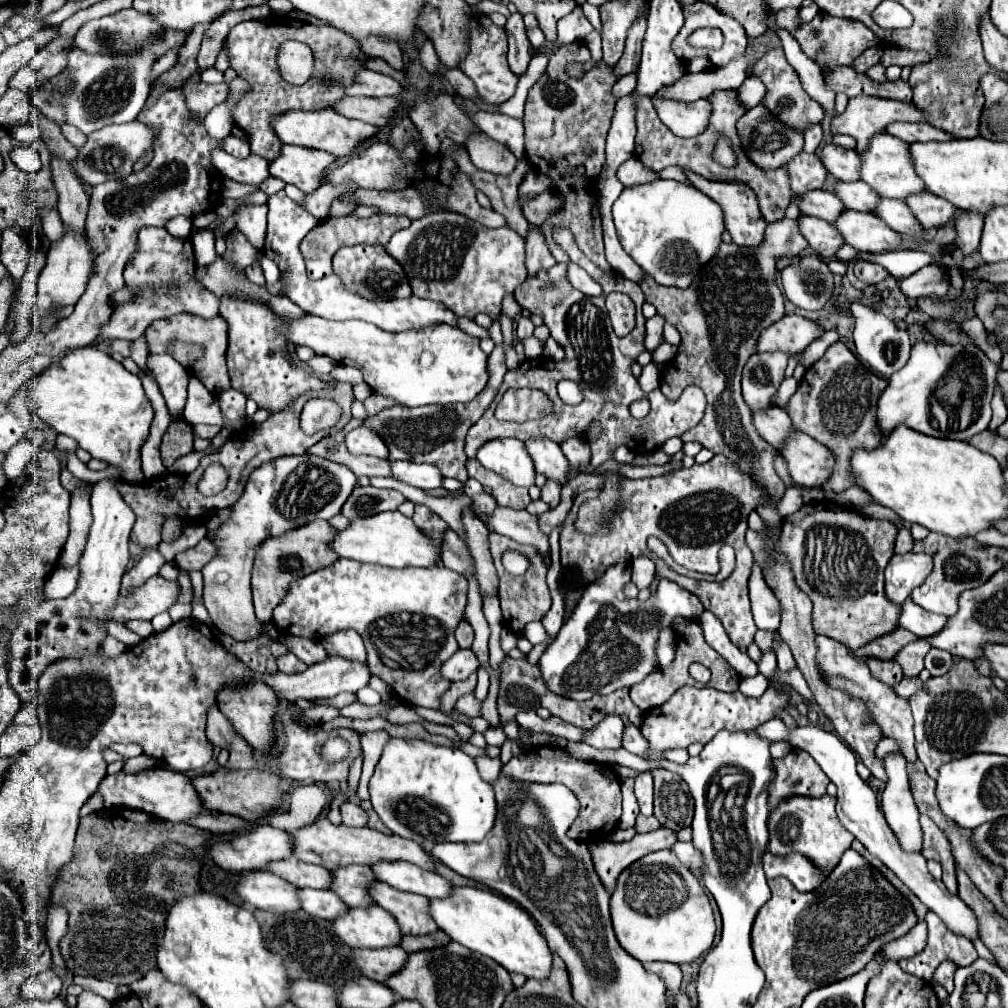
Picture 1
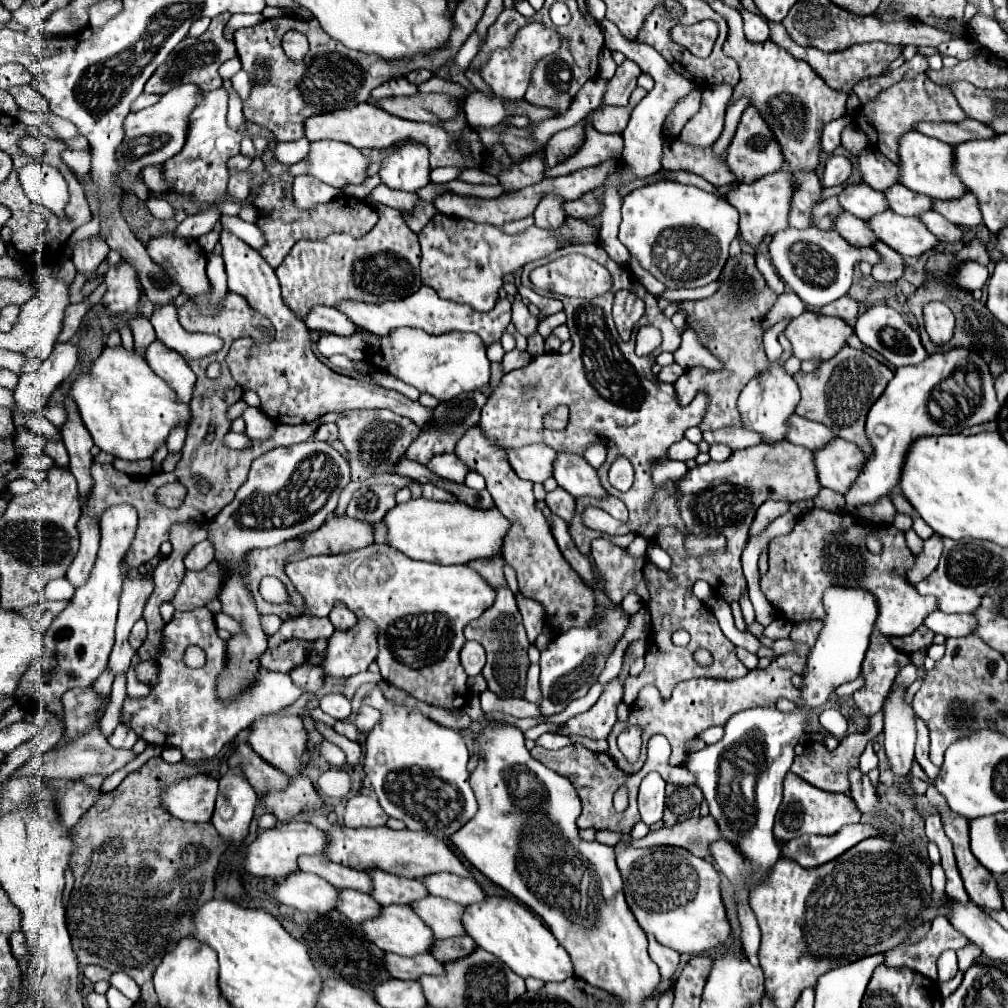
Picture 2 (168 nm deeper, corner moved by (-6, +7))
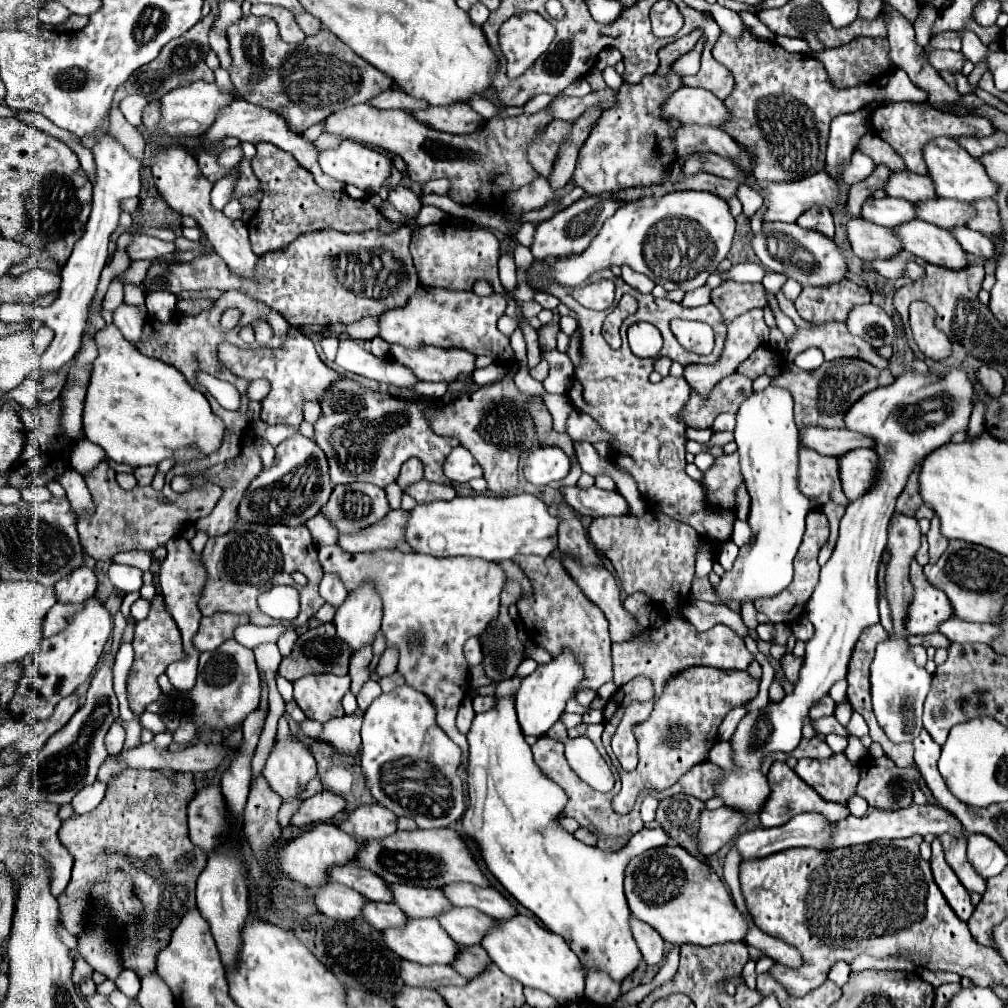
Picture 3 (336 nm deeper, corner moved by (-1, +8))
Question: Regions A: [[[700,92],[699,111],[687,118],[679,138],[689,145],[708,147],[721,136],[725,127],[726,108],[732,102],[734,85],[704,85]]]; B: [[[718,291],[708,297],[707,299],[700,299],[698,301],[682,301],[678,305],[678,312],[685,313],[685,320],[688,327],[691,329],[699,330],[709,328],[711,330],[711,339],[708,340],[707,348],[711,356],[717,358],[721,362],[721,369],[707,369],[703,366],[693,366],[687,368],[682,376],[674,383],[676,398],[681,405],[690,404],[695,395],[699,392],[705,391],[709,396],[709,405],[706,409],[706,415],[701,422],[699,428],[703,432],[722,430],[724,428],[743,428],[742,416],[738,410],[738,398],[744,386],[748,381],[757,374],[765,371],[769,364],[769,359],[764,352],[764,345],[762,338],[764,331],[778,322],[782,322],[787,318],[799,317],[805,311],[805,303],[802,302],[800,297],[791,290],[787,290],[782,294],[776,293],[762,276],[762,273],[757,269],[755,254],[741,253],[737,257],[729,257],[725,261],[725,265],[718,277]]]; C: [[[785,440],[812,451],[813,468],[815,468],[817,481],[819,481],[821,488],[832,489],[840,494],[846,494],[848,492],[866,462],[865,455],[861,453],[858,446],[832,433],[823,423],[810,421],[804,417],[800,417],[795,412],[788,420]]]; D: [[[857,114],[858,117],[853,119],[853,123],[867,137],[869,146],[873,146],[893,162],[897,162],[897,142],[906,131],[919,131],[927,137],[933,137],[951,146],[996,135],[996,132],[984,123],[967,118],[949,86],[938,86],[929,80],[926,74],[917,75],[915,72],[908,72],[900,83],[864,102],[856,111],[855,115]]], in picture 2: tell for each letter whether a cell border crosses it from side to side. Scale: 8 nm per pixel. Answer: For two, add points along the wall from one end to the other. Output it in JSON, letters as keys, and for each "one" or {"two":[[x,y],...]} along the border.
{"A":"one","B":{"two":[[779,294],[773,307],[763,318],[762,324],[766,328]]},"C":{"two":[[836,435],[824,443],[813,452]]},"D":{"two":[[967,118],[956,121],[921,120],[914,129]]}}

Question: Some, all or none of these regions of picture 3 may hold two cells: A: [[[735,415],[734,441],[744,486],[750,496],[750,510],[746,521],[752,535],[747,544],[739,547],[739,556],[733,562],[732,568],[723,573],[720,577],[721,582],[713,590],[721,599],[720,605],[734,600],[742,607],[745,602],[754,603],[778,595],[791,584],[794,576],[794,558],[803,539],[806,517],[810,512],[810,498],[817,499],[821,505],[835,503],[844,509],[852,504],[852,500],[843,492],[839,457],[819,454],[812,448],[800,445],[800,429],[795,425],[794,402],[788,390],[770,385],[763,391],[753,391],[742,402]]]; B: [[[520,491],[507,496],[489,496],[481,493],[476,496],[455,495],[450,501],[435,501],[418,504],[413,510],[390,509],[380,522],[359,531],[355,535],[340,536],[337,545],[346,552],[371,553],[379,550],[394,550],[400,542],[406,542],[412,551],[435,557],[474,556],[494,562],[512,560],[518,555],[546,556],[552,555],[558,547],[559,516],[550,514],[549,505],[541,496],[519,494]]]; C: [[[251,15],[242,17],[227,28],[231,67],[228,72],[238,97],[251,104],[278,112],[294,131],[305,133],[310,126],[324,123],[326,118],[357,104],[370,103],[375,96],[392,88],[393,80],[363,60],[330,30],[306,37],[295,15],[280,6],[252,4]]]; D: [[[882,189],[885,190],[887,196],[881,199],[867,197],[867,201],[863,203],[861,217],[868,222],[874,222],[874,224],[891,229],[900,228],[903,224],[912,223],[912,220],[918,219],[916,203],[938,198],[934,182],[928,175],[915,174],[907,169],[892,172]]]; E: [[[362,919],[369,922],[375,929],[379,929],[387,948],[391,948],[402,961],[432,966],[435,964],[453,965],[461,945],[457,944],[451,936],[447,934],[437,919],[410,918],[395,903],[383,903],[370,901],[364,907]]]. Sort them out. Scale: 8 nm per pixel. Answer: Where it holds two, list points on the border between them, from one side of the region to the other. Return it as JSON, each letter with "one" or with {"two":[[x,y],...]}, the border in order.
{"A":{"two":[[801,446],[797,453],[797,483],[798,488],[809,498]]},"B":{"two":[[410,512],[404,528],[406,541]]},"C":{"two":[[251,15],[269,16],[276,23],[279,35],[284,41],[298,43],[305,36]]},"D":{"two":[[887,195],[901,198],[915,203]]},"E":{"two":[[410,918],[404,926],[389,927],[382,933]]}}

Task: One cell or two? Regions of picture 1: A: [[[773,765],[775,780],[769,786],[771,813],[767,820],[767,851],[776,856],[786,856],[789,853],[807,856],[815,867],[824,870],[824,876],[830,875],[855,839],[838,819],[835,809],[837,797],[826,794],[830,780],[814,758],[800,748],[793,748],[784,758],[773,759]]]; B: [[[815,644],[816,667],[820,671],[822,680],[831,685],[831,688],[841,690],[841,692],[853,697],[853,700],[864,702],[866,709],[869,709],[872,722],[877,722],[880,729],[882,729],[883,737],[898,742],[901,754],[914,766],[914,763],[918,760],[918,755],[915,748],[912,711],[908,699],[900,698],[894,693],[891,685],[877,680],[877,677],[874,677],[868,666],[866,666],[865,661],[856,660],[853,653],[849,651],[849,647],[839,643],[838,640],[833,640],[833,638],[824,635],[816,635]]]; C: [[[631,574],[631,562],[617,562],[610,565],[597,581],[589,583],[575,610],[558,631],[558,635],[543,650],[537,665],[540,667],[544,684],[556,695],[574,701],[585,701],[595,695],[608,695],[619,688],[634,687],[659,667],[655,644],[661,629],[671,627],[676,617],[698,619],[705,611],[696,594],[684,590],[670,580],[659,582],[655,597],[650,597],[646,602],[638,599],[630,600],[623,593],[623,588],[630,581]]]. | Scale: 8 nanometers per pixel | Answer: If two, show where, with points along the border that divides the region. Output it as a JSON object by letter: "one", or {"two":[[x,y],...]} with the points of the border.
{"A":{"two":[[825,794],[819,797],[792,794],[771,810]]},"B":"one","C":"one"}

